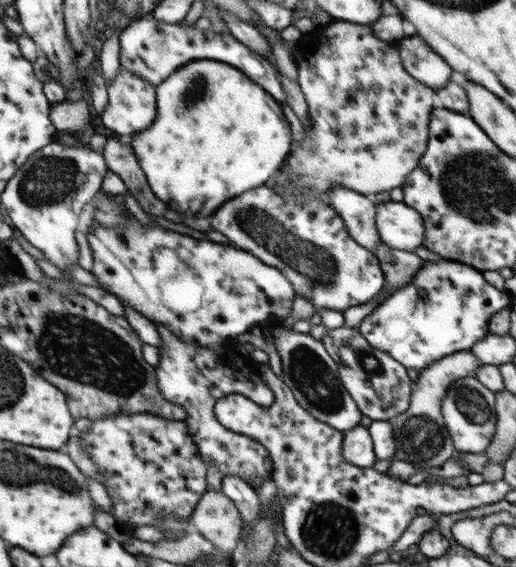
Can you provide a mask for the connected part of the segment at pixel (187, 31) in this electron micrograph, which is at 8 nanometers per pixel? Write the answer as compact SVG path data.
M147 17L138 18L121 28L119 42L120 67L126 69L130 74L139 76L154 87L164 82L164 79L168 78L176 69L191 61L214 60L235 66L266 90L274 100L280 104L288 104L286 92L282 86L281 74L277 68L270 63L265 63L260 54L236 40L230 32L218 33L211 28L208 31L202 31L196 25L166 24L152 17Z

